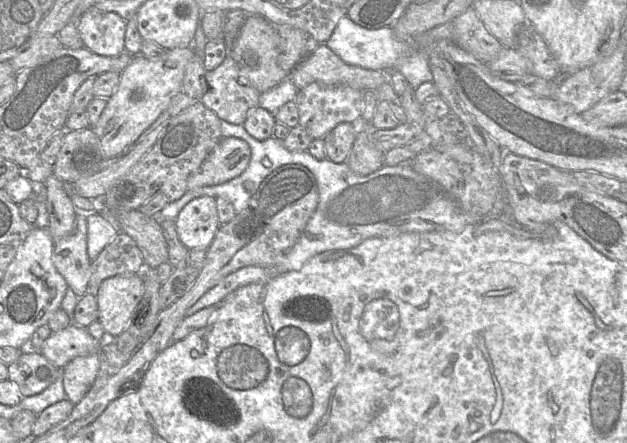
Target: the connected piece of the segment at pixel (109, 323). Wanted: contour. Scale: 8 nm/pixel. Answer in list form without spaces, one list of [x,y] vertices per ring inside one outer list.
[[[122,274],[105,279],[96,289],[98,320],[106,331],[106,338],[116,338],[127,327],[144,295],[144,282],[139,274]]]

